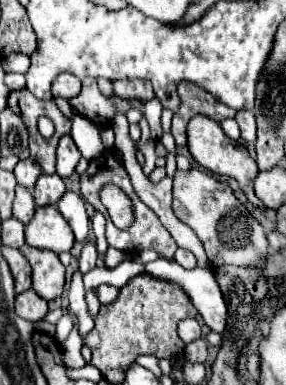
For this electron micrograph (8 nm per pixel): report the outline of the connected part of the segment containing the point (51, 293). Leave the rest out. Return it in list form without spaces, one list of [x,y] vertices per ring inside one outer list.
[[[22,245],[20,251],[32,265],[32,287],[34,291],[46,299],[54,301],[64,291],[64,265],[60,263],[58,255],[52,251],[42,251],[30,245]]]

